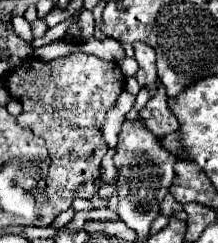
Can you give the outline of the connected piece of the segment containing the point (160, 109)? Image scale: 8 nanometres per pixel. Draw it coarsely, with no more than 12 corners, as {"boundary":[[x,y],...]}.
{"boundary":[[165,90],[139,112],[139,120],[161,142],[179,132]]}

